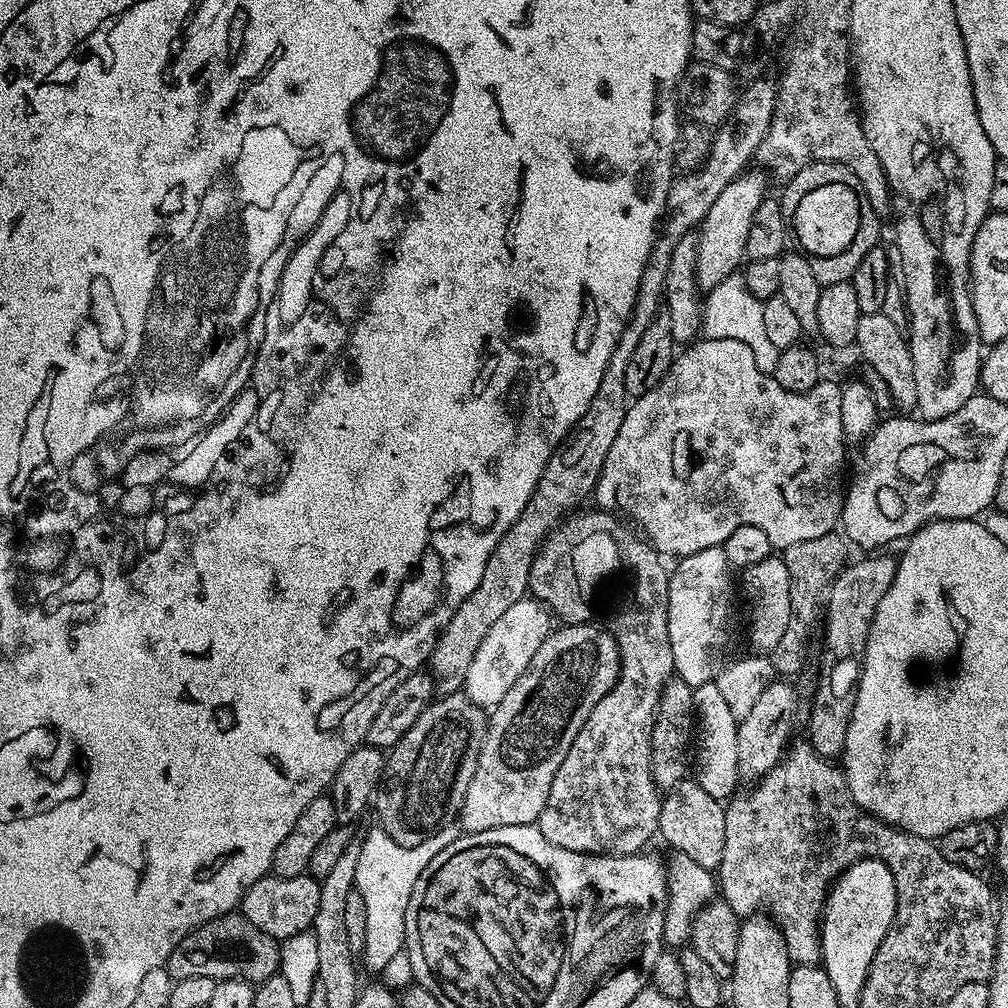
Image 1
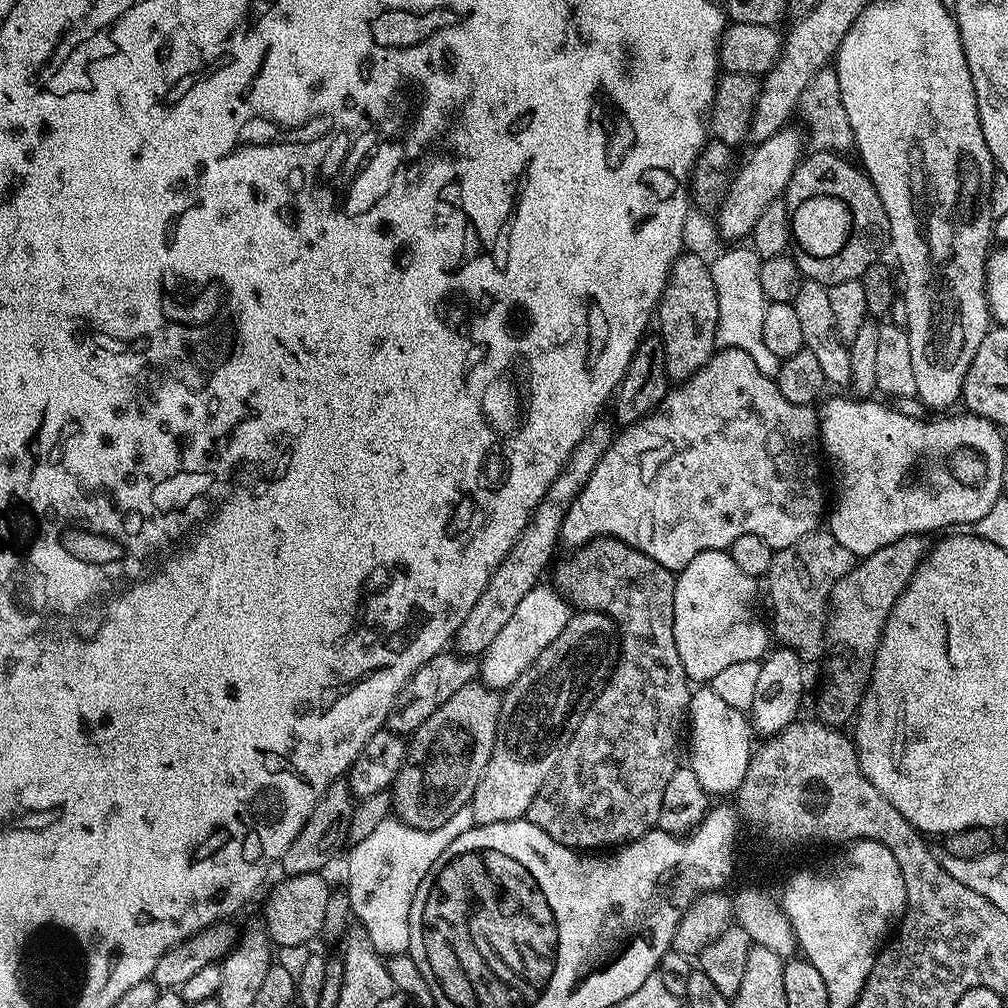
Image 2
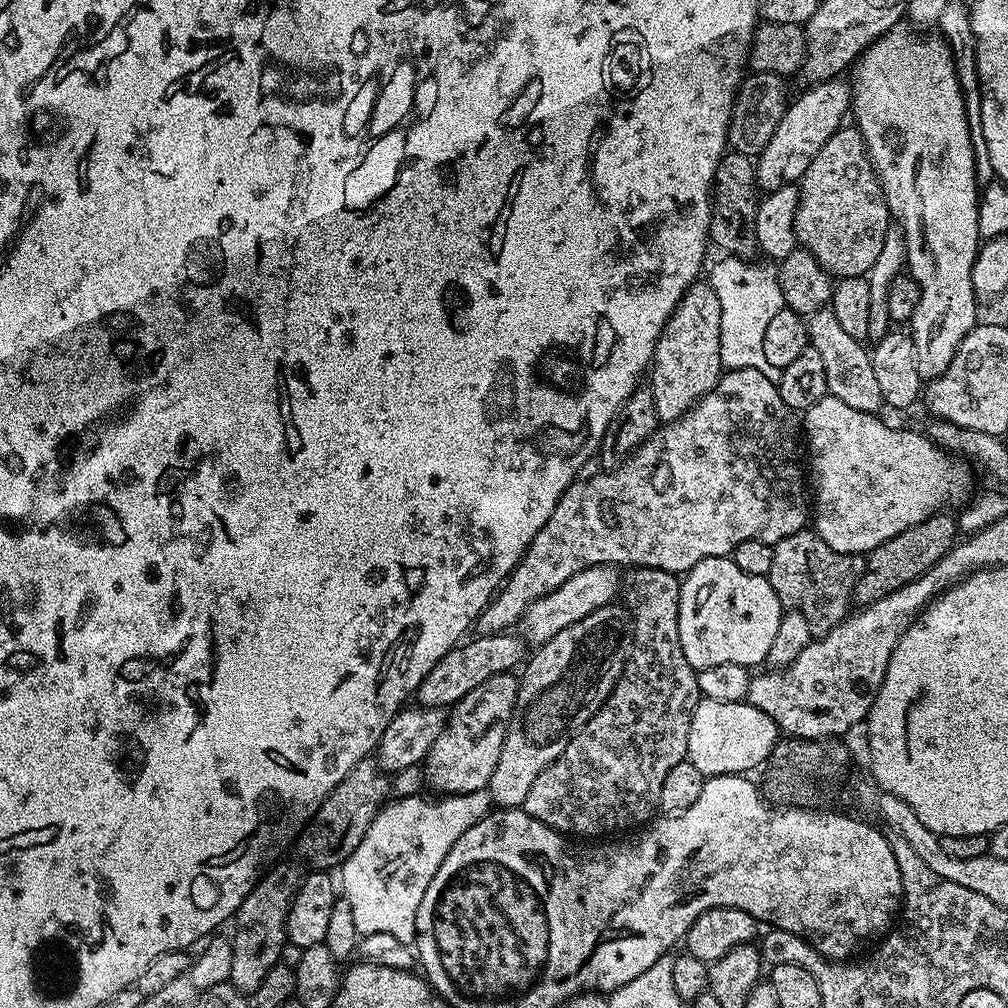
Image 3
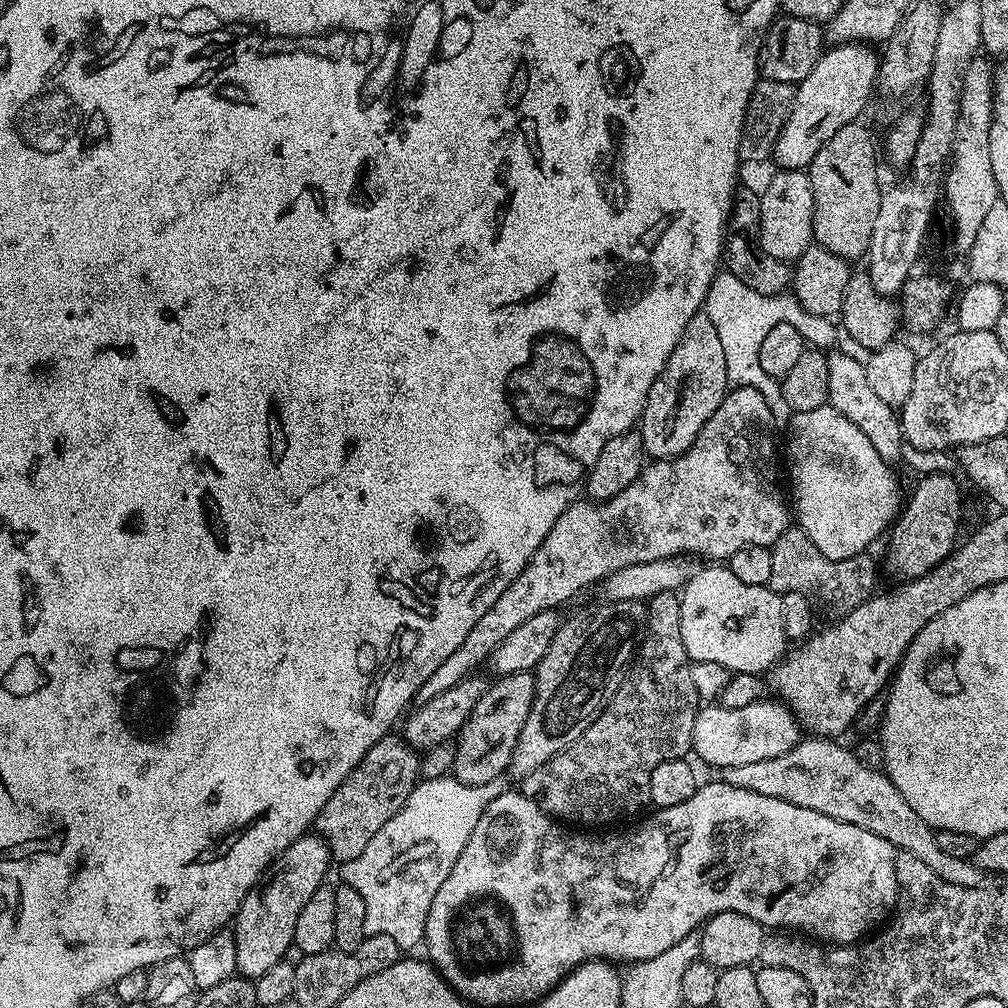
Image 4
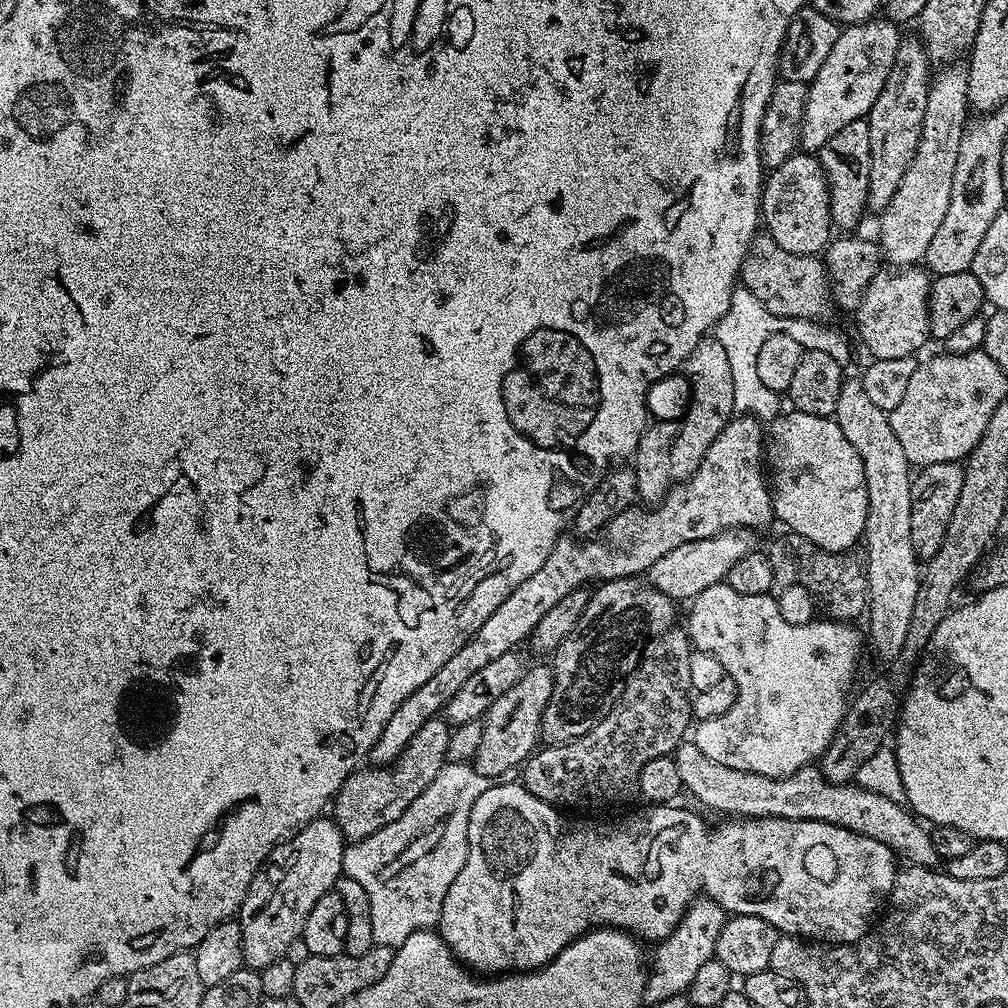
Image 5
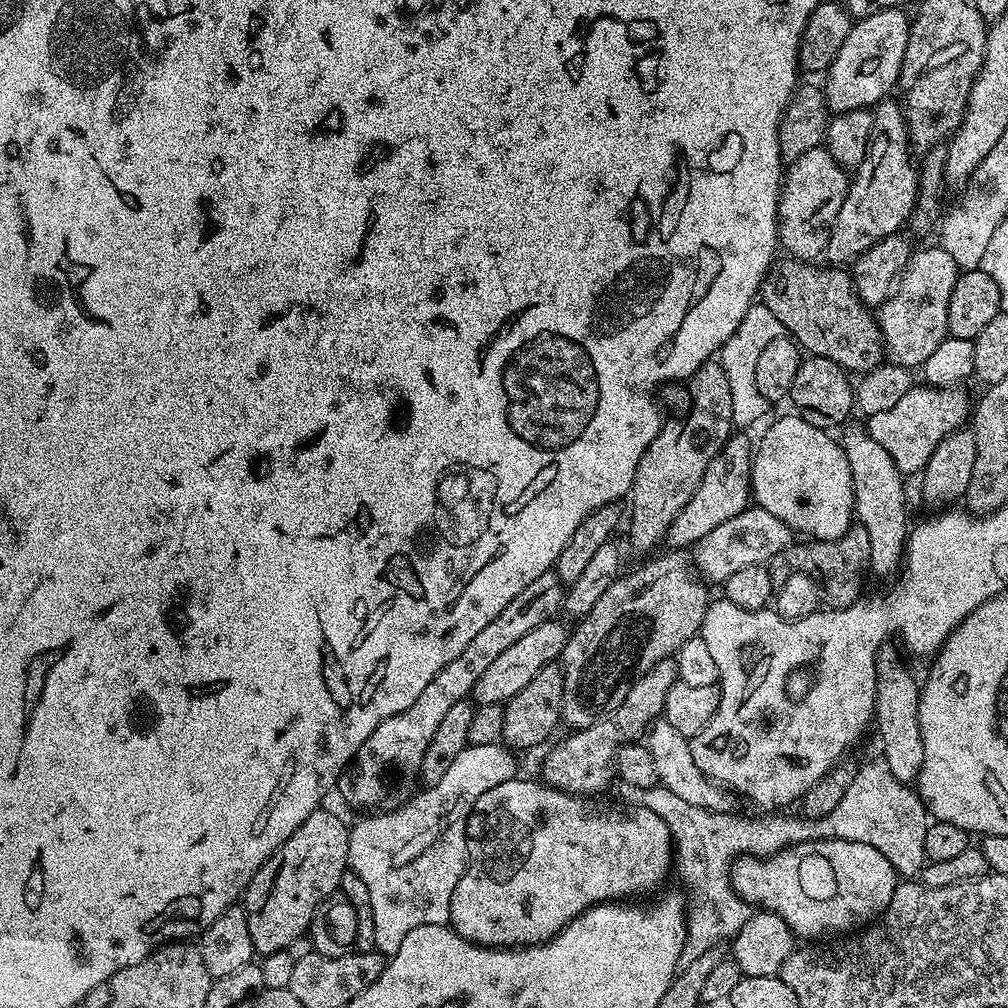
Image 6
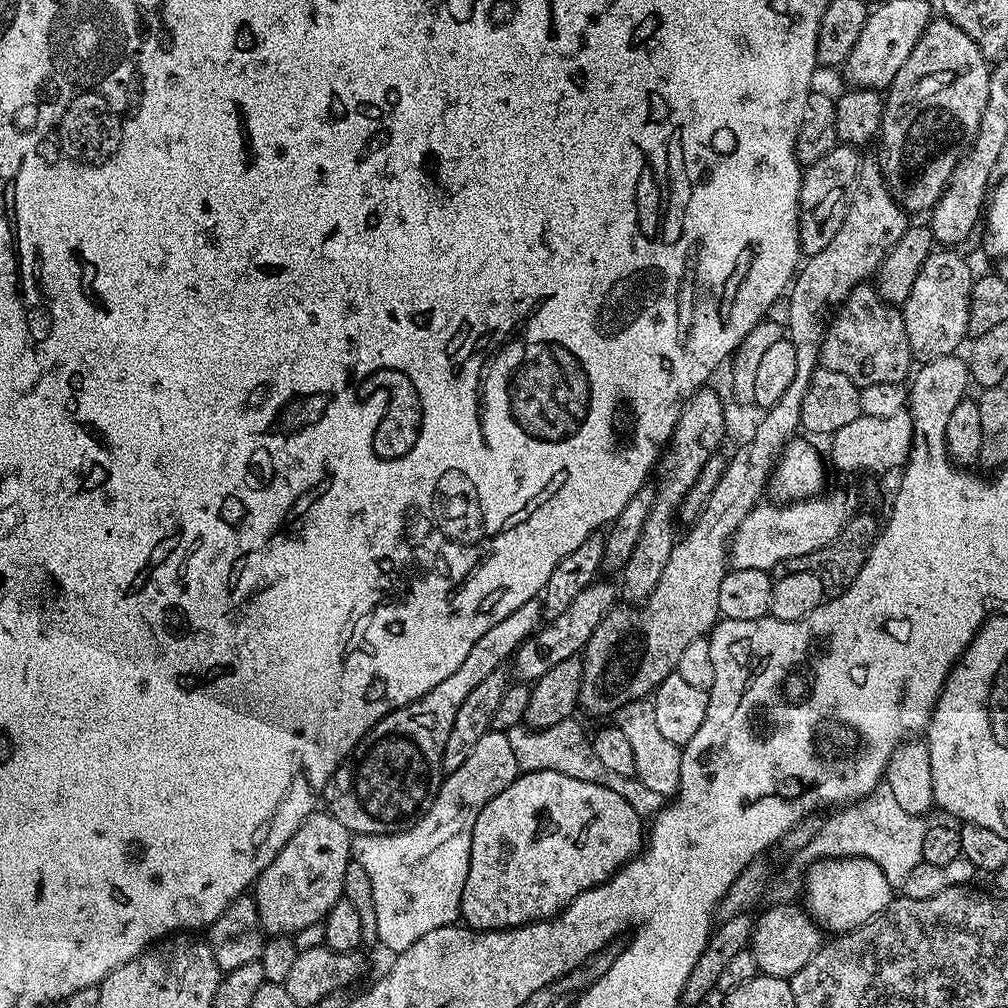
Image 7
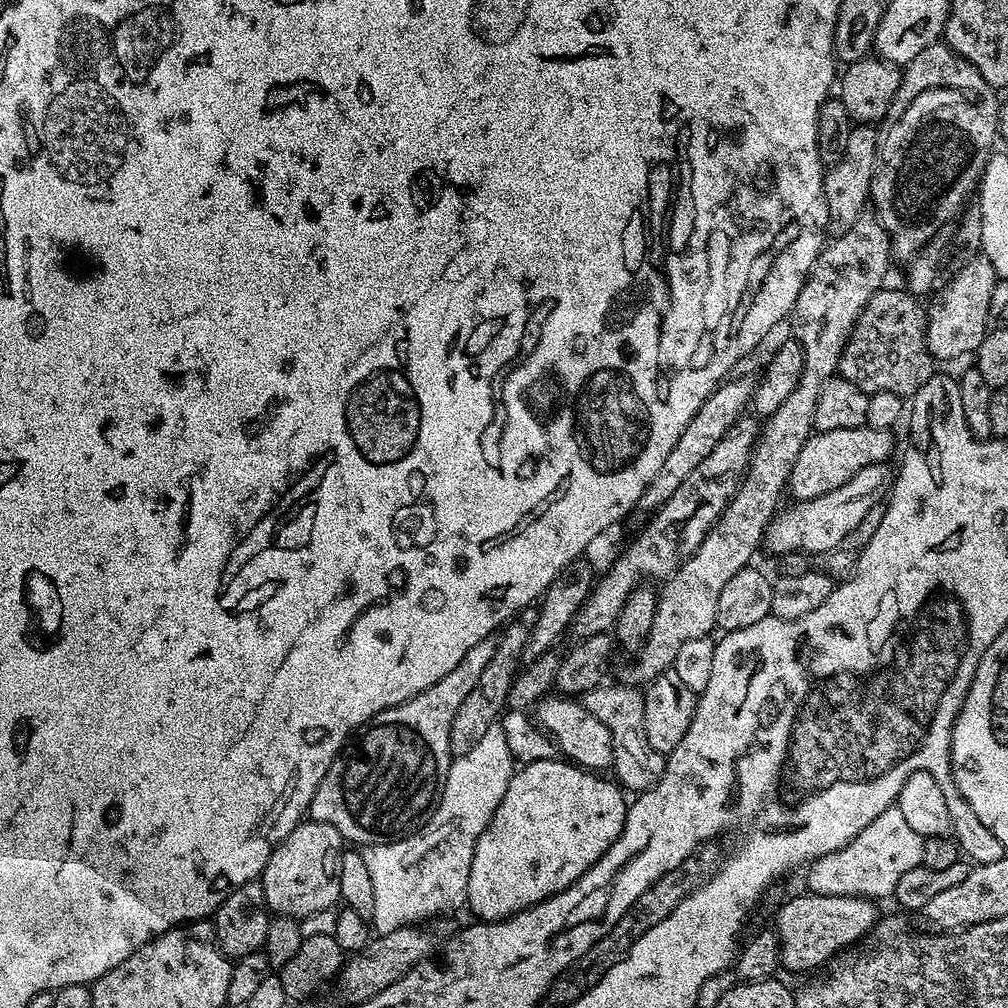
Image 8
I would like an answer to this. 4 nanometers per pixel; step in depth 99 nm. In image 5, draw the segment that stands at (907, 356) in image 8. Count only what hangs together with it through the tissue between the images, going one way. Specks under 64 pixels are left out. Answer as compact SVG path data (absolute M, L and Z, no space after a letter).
M766 230L761 231L748 247L748 256L740 268L739 283L750 290L750 294L754 294L754 298L770 310L770 314L778 314L782 318L827 321L827 316L834 312L834 301L823 259L813 259L816 261L812 268L792 268L791 260L794 260L793 253L782 250L772 235Z

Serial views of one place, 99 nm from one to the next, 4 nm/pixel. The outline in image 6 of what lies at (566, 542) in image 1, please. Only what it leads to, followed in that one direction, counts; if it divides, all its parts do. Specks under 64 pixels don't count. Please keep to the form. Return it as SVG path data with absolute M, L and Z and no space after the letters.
M675 659L656 660L653 668L645 676L637 675L626 694L624 704L612 713L610 722L597 722L588 728L573 731L572 736L556 744L548 752L544 765L538 773L539 779L571 796L599 797L613 787L616 752L622 745L636 742L647 733L652 721L661 719L666 694L670 694L670 686L677 682Z

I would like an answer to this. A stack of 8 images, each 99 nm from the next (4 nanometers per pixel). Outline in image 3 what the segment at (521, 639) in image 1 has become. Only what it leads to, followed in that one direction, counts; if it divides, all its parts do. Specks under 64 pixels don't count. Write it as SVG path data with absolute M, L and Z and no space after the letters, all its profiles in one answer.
M595 564L592 568L583 568L574 578L566 578L558 590L538 598L531 604L522 617L522 636L529 645L539 646L554 638L554 634L562 634L566 626L574 626L574 622L582 622L586 614L594 614L602 606L613 603L622 592L622 576L612 566Z

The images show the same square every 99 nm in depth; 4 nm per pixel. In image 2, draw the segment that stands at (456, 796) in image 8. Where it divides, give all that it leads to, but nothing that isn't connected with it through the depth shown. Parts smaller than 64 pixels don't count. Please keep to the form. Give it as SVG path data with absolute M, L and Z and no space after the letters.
M469 806L450 814L446 822L430 830L410 827L399 818L389 818L377 827L362 842L351 845L348 856L348 885L346 891L352 903L353 917L368 936L368 943L376 948L381 957L403 956L410 942L410 906L414 894L426 878L430 866L438 862L442 850L454 842L466 830L475 828L474 810Z

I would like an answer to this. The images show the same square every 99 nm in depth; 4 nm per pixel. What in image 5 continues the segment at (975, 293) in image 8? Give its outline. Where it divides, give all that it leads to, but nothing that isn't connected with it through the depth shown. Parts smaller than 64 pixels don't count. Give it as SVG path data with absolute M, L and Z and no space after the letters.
M923 267L882 270L874 274L870 286L856 307L856 332L872 360L916 356L924 343L929 343L928 286L930 276Z

